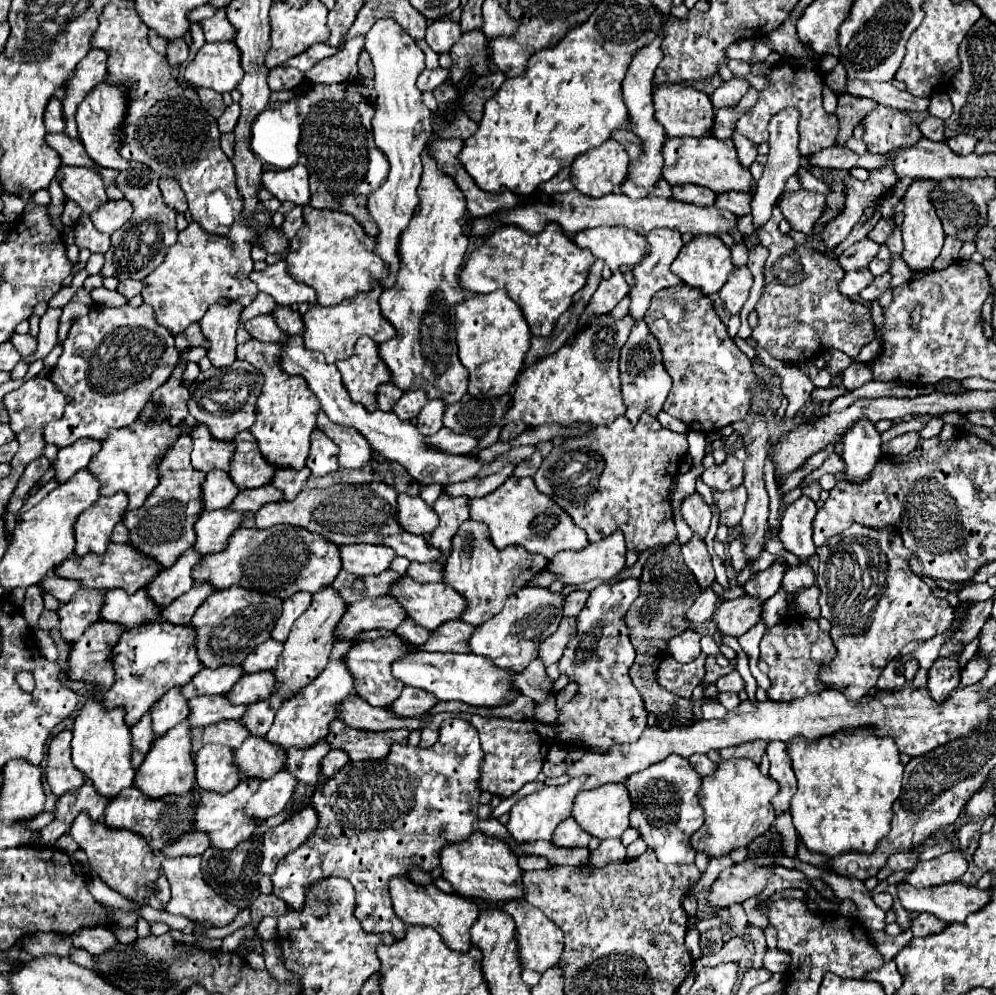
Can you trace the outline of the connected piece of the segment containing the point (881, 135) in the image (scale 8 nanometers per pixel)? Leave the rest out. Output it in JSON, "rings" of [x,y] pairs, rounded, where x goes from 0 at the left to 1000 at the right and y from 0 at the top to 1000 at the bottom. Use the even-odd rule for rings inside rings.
{"rings":[[[886,105],[871,113],[863,125],[867,129],[865,141],[871,145],[871,153],[884,157],[894,157],[902,149],[918,147],[926,139],[912,113],[896,111]]]}

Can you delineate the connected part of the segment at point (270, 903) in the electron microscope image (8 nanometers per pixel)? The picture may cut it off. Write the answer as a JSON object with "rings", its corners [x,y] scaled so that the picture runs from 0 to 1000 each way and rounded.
{"rings":[[[275,898],[259,901],[255,907],[251,907],[249,913],[251,913],[251,923],[253,923],[253,927],[251,927],[253,933],[257,933],[263,923],[267,923],[267,921],[279,923],[289,915],[289,911],[285,911],[285,907],[281,907],[281,903],[277,903]]]}

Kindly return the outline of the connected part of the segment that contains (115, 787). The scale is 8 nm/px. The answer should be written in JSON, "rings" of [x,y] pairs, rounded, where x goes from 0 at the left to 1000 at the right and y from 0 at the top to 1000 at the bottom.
{"rings":[[[88,702],[82,718],[74,726],[72,768],[94,788],[104,802],[114,802],[135,786],[135,772],[131,768],[131,732],[124,728],[124,714],[106,716],[98,704]]]}

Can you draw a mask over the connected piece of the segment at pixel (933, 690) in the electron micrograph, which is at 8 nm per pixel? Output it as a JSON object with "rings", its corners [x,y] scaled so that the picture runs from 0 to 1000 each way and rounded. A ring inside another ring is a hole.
{"rings":[[[954,659],[948,663],[940,663],[932,673],[932,697],[940,708],[946,708],[954,702],[954,695],[964,685],[962,659]]]}

